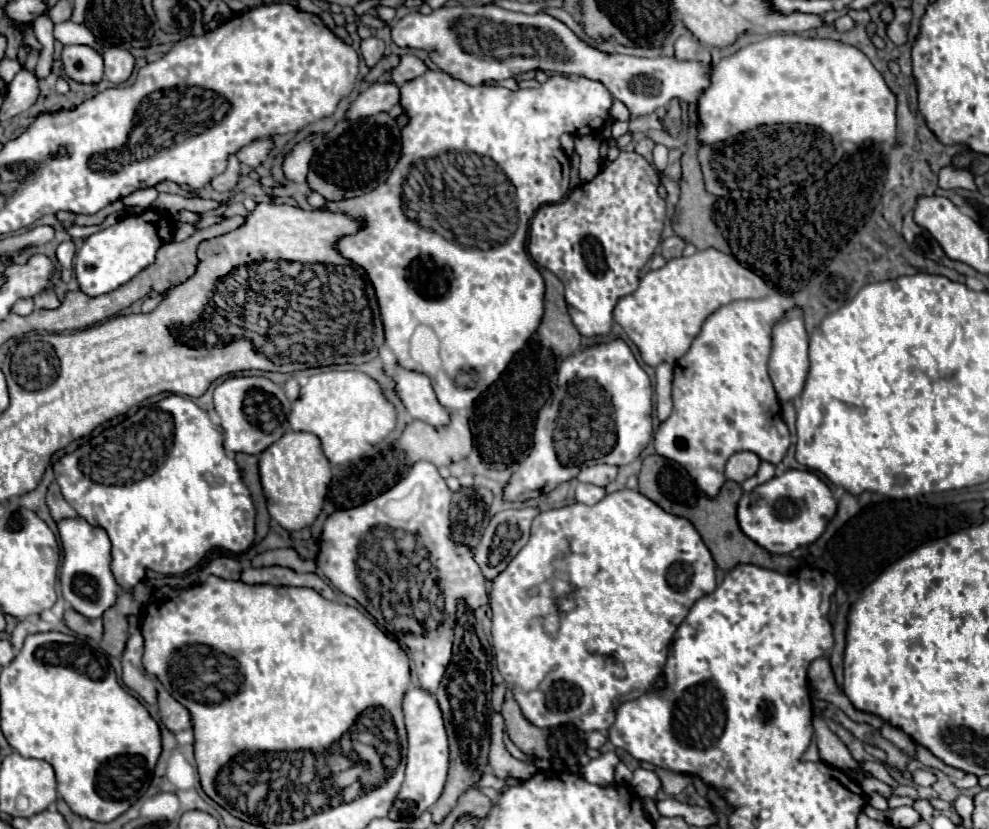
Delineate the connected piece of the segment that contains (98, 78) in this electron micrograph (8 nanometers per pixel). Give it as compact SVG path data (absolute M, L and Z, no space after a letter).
M64 46L64 74L80 84L98 84L104 80L104 62L92 46Z

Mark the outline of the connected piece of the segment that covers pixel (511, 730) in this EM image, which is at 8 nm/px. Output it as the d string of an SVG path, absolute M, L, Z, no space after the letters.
M506 698L502 706L502 716L506 722L506 730L510 740L524 752L538 758L548 758L548 730L532 726L520 712L514 698Z

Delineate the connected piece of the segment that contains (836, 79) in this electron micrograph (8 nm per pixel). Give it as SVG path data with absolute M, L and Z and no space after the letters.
M796 34L768 36L738 50L734 56L722 58L716 66L712 66L712 86L708 86L698 100L698 116L700 144L730 143L740 132L762 124L806 124L818 126L830 136L856 144L866 140L882 142L888 146L898 144L896 96L886 86L884 78L872 66L872 62L862 52L846 44L802 38Z

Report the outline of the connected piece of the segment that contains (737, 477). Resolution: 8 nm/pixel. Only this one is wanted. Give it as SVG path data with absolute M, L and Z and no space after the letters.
M738 452L726 462L726 478L742 484L746 478L752 478L758 472L760 458L754 452Z

